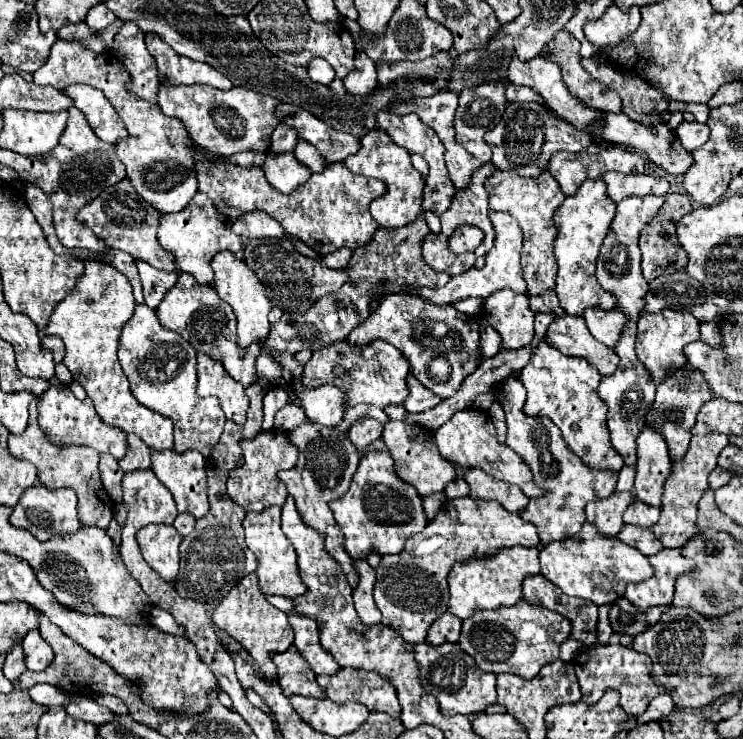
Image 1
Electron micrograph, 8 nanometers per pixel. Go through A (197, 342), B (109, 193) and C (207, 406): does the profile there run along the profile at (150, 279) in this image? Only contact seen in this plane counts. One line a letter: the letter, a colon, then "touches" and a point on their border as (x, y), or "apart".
A: touches (167, 291)
B: touches (156, 267)
C: touches (148, 305)

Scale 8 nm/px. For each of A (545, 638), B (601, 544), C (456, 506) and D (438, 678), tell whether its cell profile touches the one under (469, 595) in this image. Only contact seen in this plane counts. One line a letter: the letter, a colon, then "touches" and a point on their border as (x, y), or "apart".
A: touches (495, 608)
B: touches (539, 562)
C: touches (449, 572)
D: apart

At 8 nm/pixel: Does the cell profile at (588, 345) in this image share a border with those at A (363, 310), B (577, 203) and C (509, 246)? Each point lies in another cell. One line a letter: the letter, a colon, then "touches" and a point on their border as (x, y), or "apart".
A: apart
B: touches (573, 315)
C: apart

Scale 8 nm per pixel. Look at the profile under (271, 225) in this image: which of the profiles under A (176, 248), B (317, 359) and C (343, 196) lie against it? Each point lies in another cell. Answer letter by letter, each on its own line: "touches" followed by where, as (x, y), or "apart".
A: touches (234, 231)
B: apart
C: touches (267, 215)

